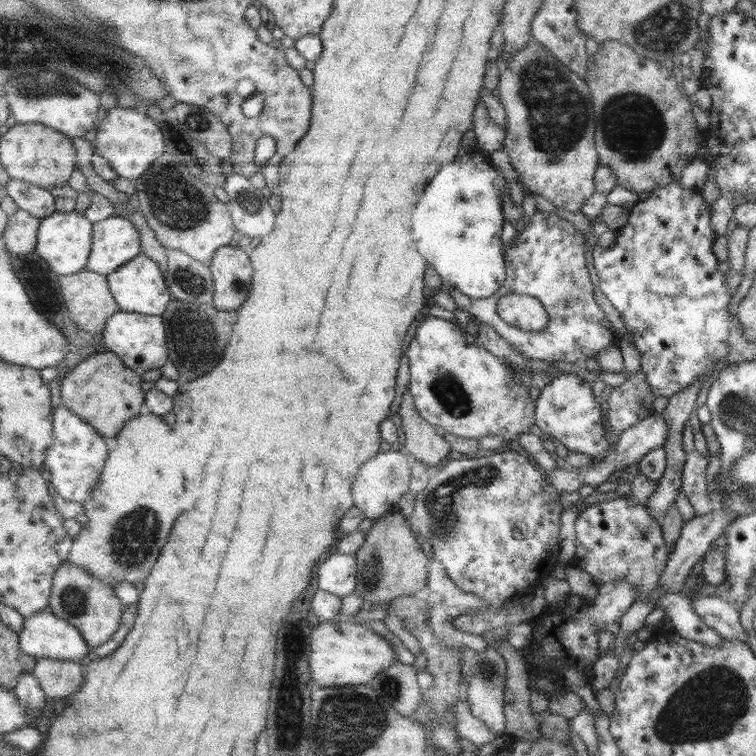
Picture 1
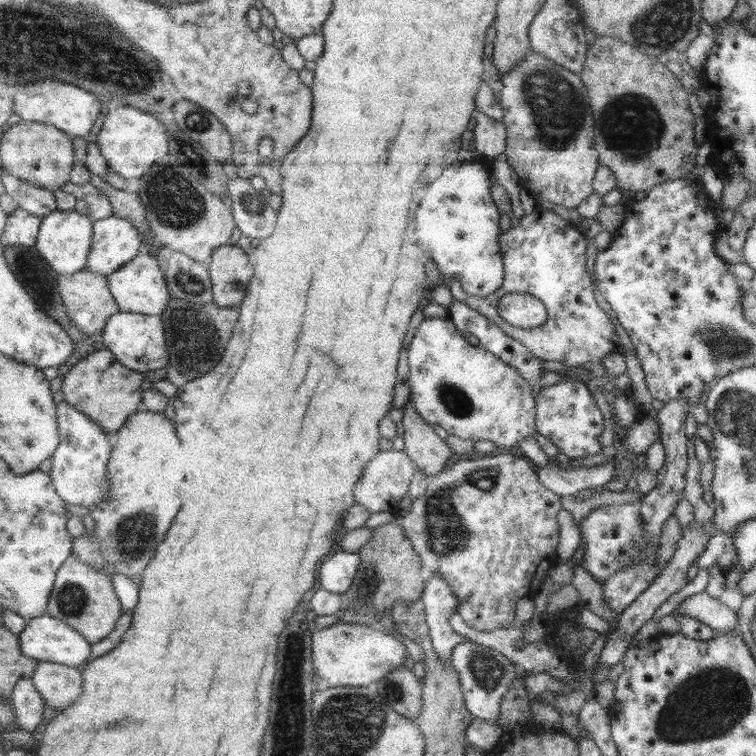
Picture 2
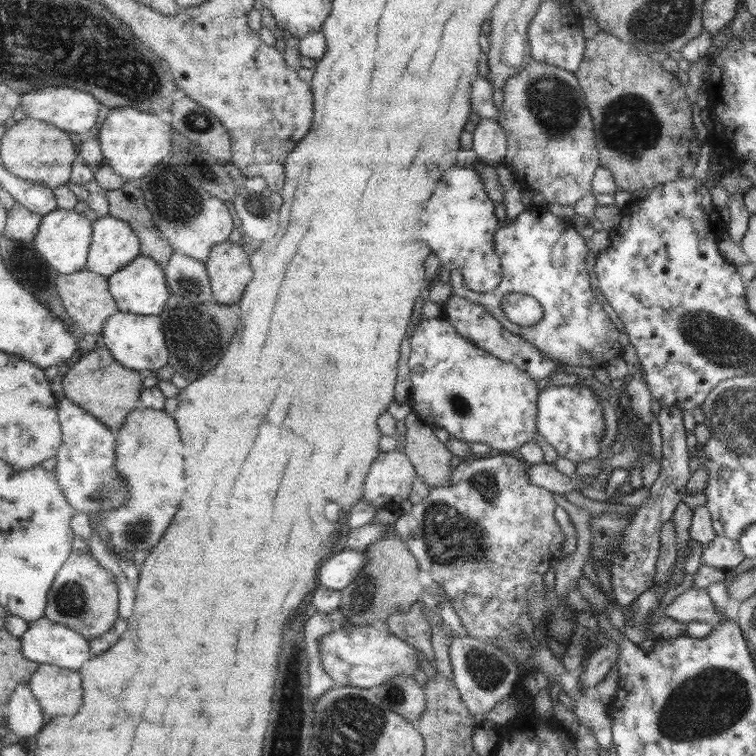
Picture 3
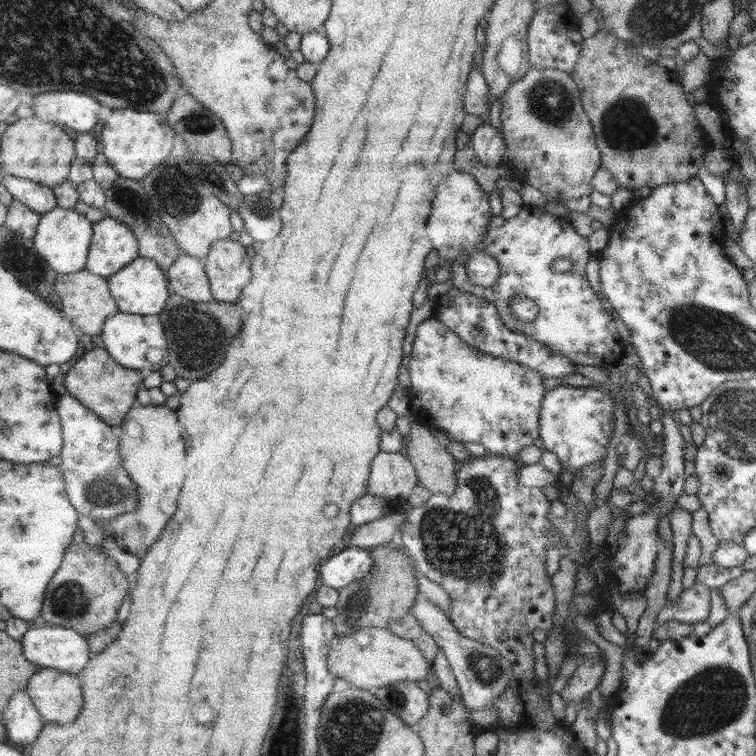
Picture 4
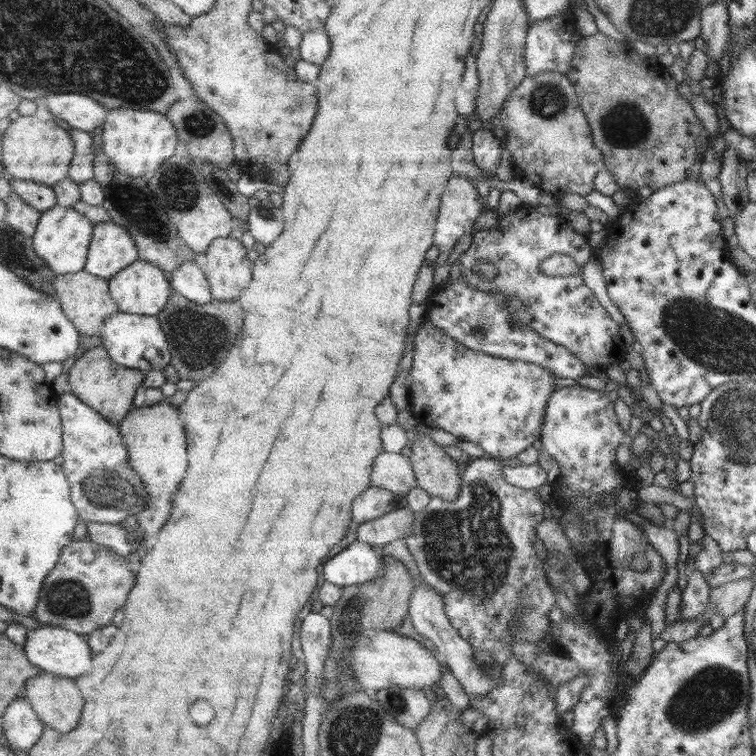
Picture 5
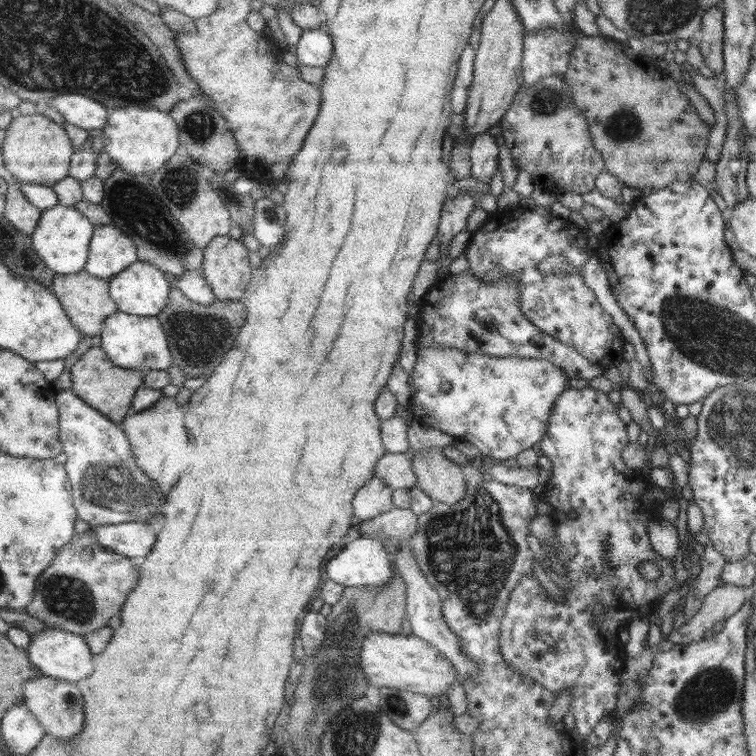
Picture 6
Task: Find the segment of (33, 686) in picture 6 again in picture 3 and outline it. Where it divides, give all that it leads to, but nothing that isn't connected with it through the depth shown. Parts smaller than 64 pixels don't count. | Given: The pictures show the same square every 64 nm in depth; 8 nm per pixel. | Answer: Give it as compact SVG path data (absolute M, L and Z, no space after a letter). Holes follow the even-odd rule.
M40 664L30 685L44 714L52 718L72 716L83 705L81 672L55 664Z

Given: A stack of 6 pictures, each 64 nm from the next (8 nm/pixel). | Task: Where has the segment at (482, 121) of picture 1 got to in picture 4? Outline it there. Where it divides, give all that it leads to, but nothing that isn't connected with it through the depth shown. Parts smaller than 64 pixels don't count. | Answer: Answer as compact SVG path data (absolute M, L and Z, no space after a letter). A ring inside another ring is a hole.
M485 121L475 128L471 142L477 161L484 166L497 168L504 156L505 143L502 135L489 122Z

